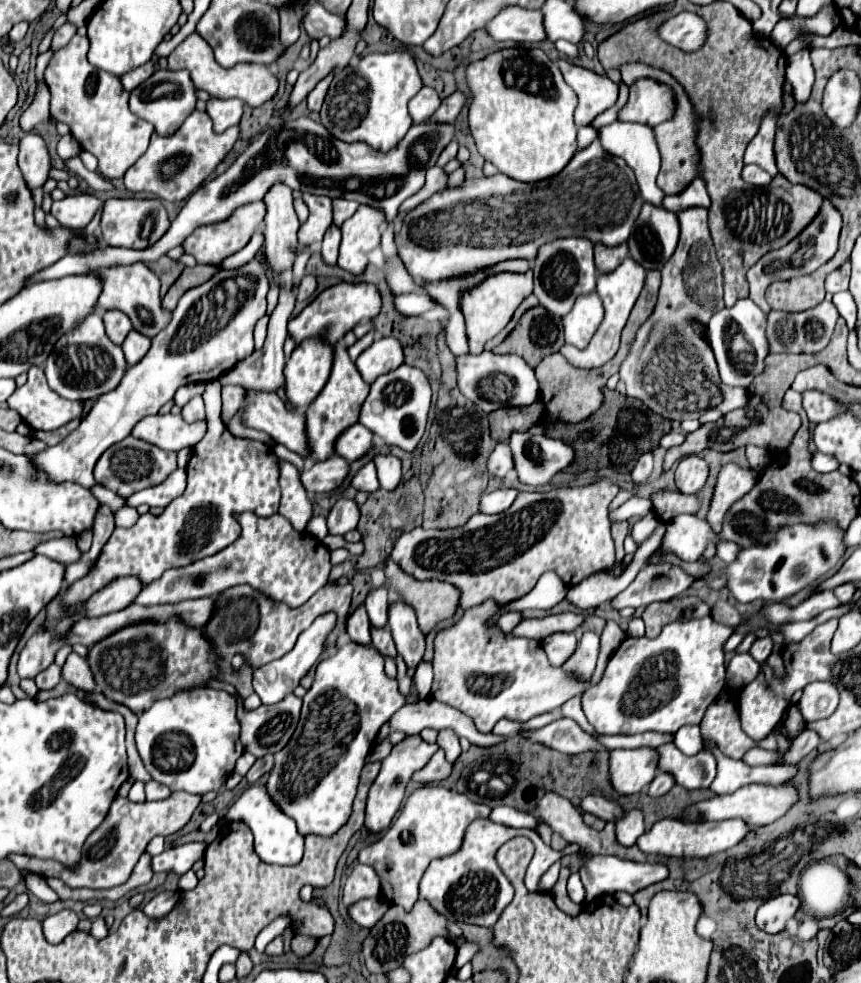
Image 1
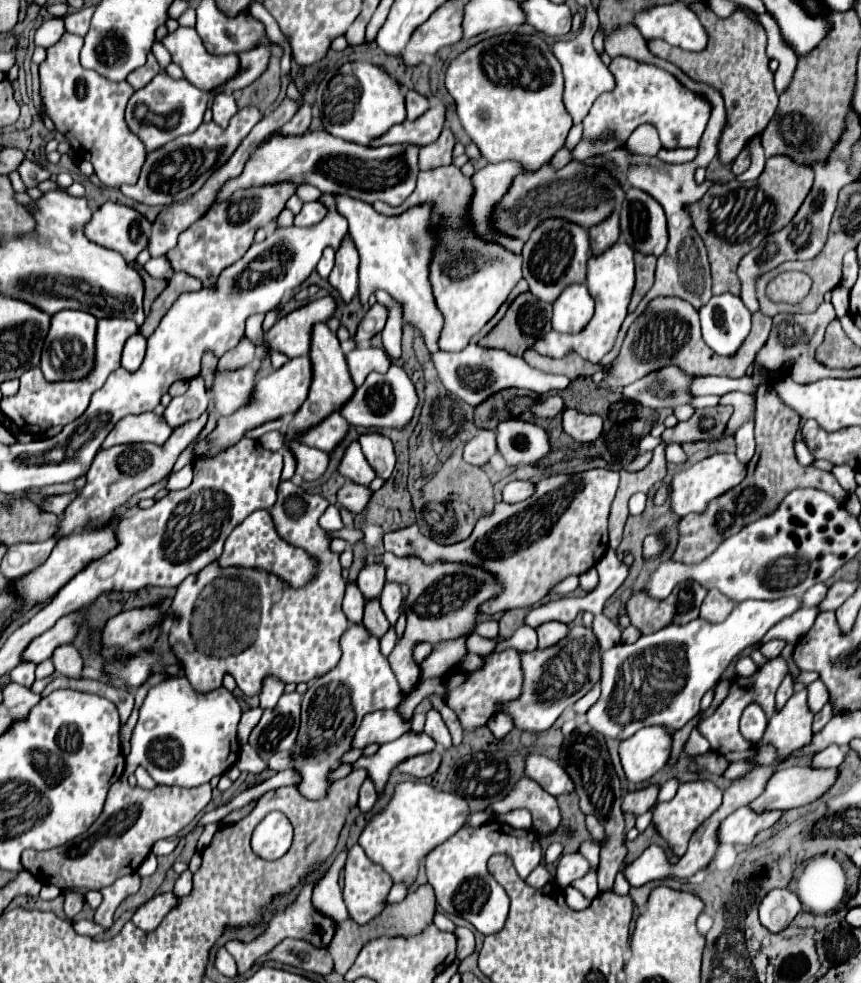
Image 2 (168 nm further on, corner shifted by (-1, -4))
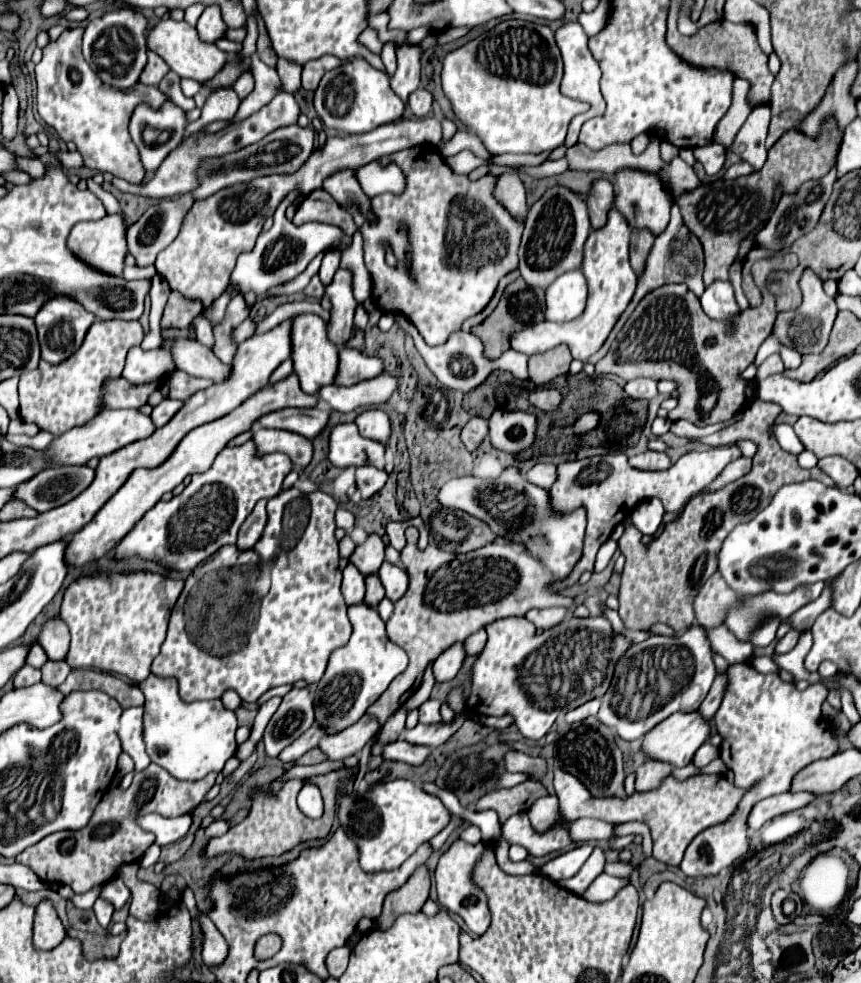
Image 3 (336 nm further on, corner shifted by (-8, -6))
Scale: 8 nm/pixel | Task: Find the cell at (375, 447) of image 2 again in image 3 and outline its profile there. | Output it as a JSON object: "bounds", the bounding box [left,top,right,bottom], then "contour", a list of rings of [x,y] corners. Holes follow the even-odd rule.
{"bounds":[355,408,391,444],"contour":[[[371,408],[371,410],[363,410],[357,418],[355,424],[359,426],[359,434],[365,438],[373,438],[377,442],[387,444],[389,434],[391,434],[391,424],[389,424],[389,416],[379,410],[379,408]]]}

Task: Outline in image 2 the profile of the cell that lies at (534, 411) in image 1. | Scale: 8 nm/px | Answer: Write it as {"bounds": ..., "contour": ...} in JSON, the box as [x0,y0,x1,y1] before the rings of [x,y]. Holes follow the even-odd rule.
{"bounds":[474,390,540,430],"contour":[[[506,390],[506,392],[500,392],[500,394],[494,394],[492,400],[488,398],[486,402],[482,402],[478,408],[476,408],[476,416],[474,416],[474,422],[478,428],[484,428],[484,430],[494,430],[502,420],[508,420],[510,418],[510,410],[508,410],[508,400],[514,398],[514,396],[530,396],[530,398],[540,398],[540,394],[534,394],[534,392],[526,392],[526,390]]]}

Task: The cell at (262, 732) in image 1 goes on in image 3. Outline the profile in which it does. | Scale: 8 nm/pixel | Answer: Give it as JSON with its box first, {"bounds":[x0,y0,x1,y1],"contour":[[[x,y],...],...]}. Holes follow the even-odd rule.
{"bounds":[263,688,313,756],"contour":[[[293,688],[287,692],[263,734],[267,756],[279,756],[285,746],[313,724],[313,720],[313,694],[309,688]]]}

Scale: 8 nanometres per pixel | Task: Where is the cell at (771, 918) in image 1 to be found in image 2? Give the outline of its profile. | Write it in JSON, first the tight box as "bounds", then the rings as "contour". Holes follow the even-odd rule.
{"bounds":[760,890,800,932],"contour":[[[774,890],[760,904],[760,922],[770,932],[782,932],[800,912],[800,900],[790,890]]]}

